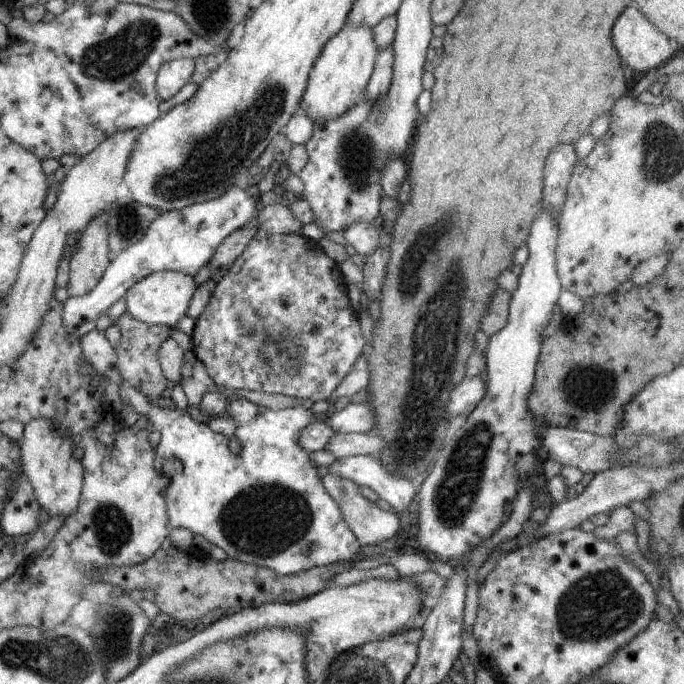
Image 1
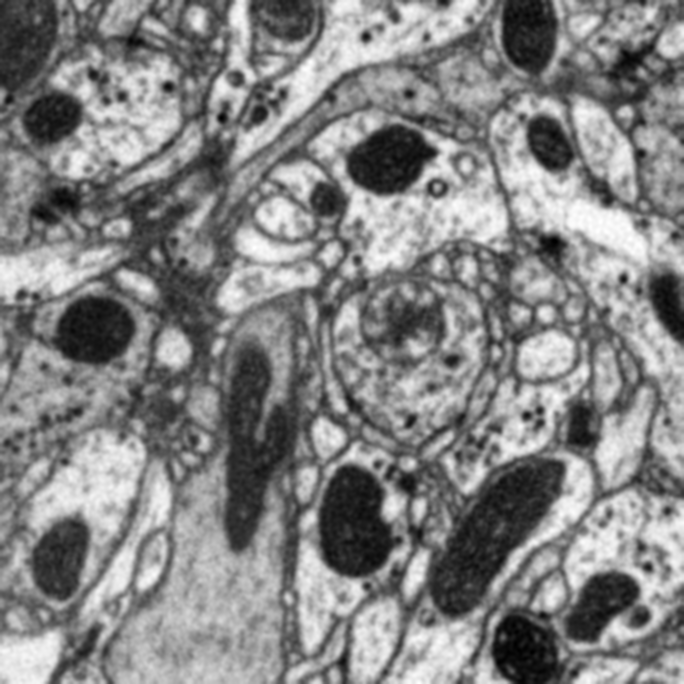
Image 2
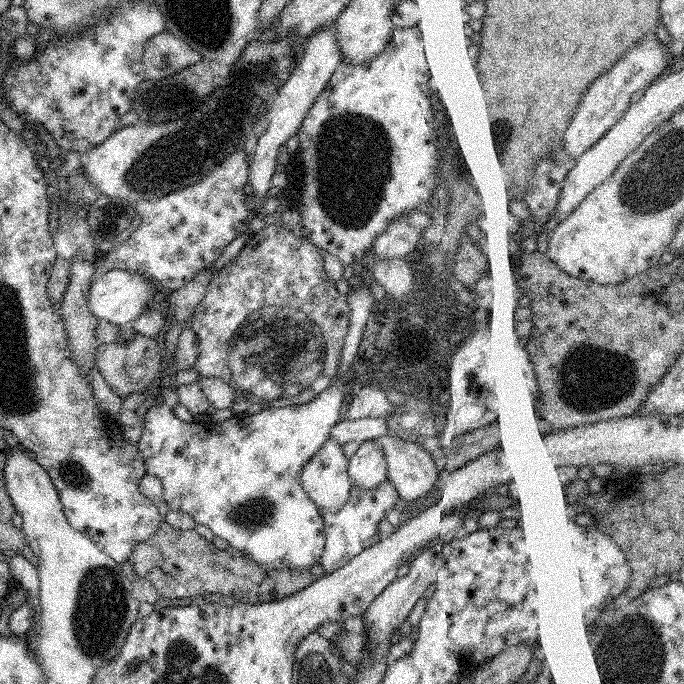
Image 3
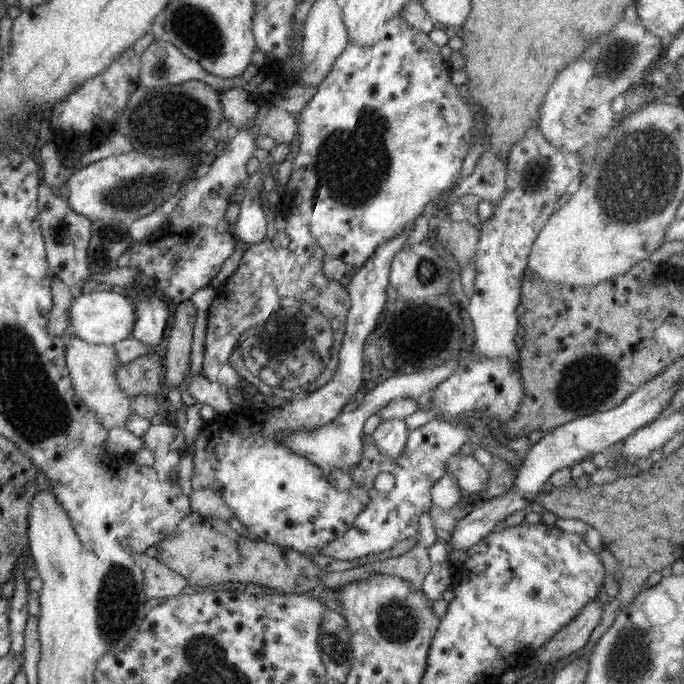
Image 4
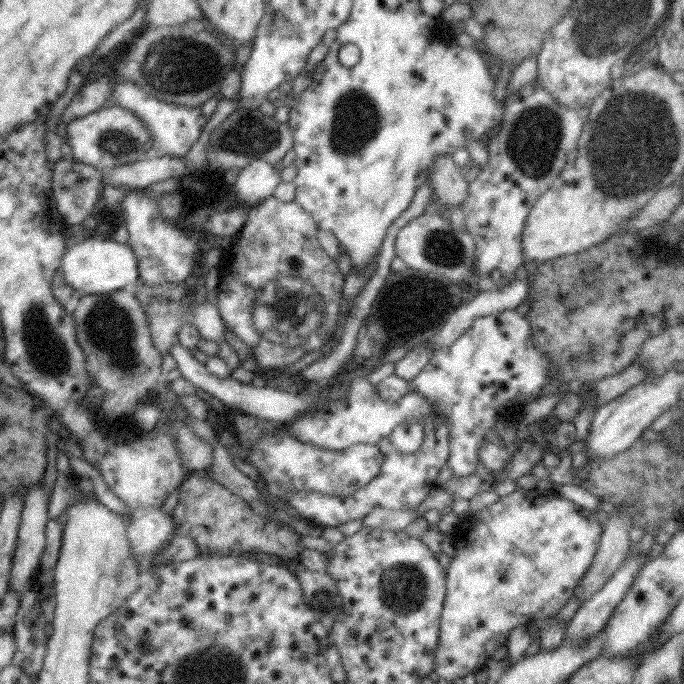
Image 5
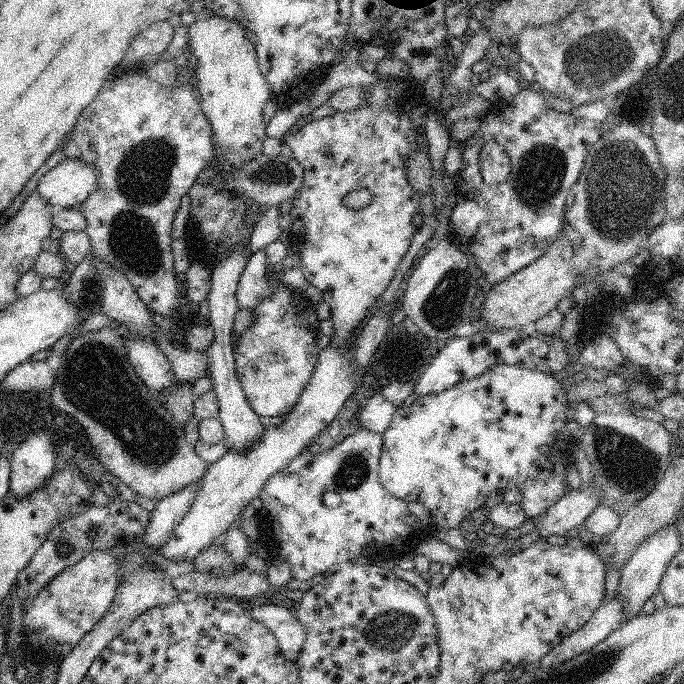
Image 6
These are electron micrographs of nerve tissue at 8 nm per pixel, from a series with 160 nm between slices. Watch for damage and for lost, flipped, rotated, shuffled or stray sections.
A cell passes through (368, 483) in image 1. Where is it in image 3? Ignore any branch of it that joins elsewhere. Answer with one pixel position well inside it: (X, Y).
(366, 466)

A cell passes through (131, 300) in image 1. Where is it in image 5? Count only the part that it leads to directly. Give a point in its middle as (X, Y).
(99, 266)

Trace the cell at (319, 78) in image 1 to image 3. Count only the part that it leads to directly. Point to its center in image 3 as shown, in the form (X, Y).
(365, 26)

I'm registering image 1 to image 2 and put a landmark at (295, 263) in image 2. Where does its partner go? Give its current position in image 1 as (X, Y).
(377, 427)

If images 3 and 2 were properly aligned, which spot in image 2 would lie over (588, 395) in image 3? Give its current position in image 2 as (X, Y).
(103, 308)

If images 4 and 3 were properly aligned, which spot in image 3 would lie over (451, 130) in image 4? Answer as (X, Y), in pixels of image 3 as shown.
(441, 130)

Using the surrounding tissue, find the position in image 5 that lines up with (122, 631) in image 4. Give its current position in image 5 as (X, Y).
(127, 601)

